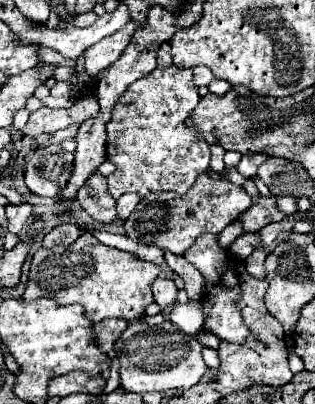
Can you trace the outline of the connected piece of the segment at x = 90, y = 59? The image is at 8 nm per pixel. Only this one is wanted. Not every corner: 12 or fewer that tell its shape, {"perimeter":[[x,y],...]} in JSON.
{"perimeter":[[135,22],[83,54],[87,74],[109,68],[129,46]]}

